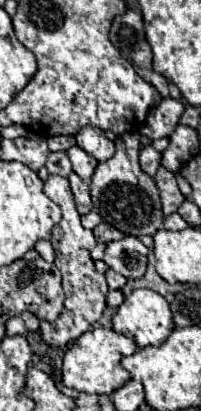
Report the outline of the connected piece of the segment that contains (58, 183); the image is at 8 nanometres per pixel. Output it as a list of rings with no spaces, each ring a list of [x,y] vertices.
[[[51,174],[45,182],[45,194],[57,202],[63,210],[63,218],[57,224],[61,234],[51,234],[51,244],[53,250],[57,254],[55,266],[61,270],[63,274],[63,290],[65,290],[65,308],[61,312],[61,316],[55,322],[41,322],[41,334],[43,340],[51,346],[63,348],[69,342],[77,340],[81,334],[85,334],[87,330],[93,328],[93,324],[101,318],[103,308],[105,308],[105,296],[107,296],[107,282],[105,282],[105,274],[99,274],[93,266],[93,258],[89,256],[89,250],[97,244],[95,236],[91,230],[85,230],[79,222],[79,212],[75,208],[75,200],[73,200],[73,192],[69,188],[67,178],[63,176],[55,176]]]

